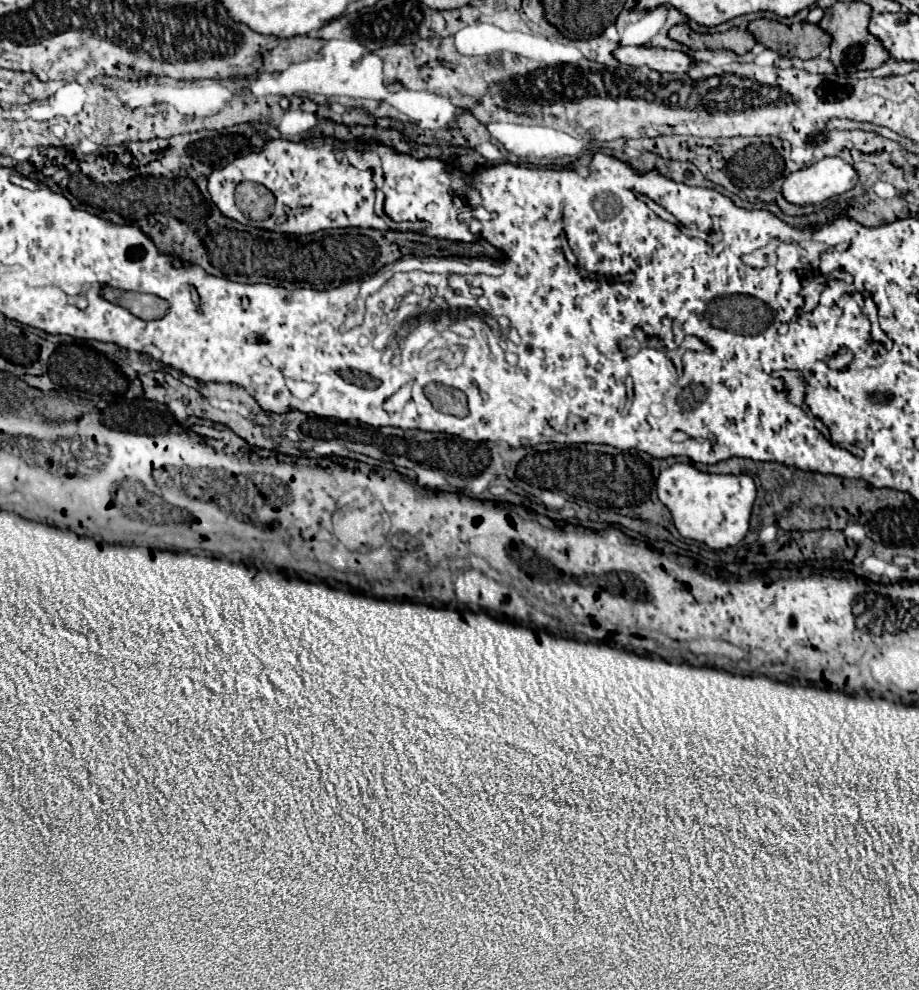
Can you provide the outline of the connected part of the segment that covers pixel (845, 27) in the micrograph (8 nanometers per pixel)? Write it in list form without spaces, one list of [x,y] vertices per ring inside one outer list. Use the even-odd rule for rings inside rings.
[[[836,2],[830,10],[826,10],[826,16],[820,20],[820,28],[824,28],[828,34],[832,34],[832,54],[830,60],[834,62],[838,74],[852,74],[858,70],[874,70],[880,64],[884,64],[890,58],[890,52],[884,48],[884,44],[868,32],[868,20],[872,14],[872,6],[866,2]]]

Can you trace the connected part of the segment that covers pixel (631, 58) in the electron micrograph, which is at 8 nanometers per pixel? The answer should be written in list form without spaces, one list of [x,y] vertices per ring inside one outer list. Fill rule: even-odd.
[[[618,46],[614,50],[614,56],[628,66],[634,68],[652,68],[658,72],[672,72],[672,74],[684,74],[692,68],[694,60],[676,50],[664,50],[664,48],[632,48],[632,46]]]

